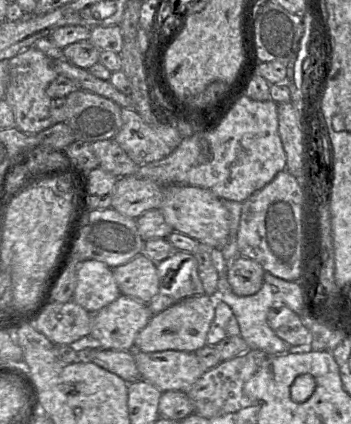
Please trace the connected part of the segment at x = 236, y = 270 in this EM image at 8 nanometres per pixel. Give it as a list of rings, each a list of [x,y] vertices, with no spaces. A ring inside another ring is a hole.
[[[237,256],[228,265],[227,280],[237,296],[252,296],[256,294],[263,285],[265,270],[255,260]]]

